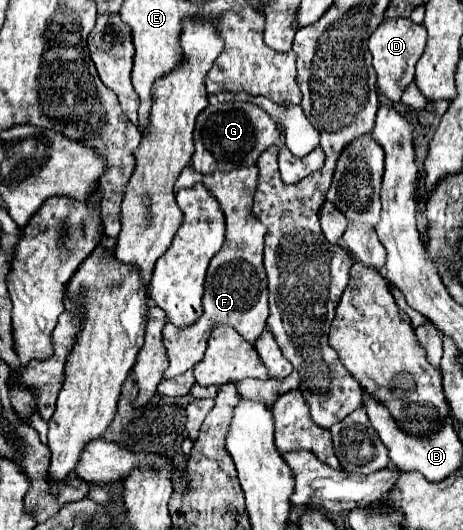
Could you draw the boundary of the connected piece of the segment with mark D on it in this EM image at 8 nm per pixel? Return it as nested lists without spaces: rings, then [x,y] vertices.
[[[386,19],[380,27],[370,35],[368,49],[372,53],[372,63],[378,75],[378,89],[394,103],[400,101],[408,83],[414,81],[416,61],[422,57],[426,45],[426,29],[422,25],[412,23],[412,19]]]

